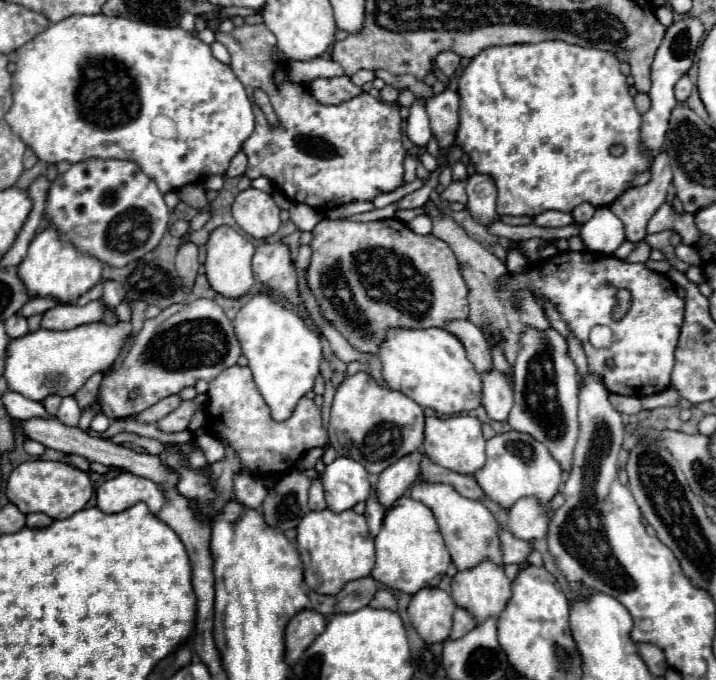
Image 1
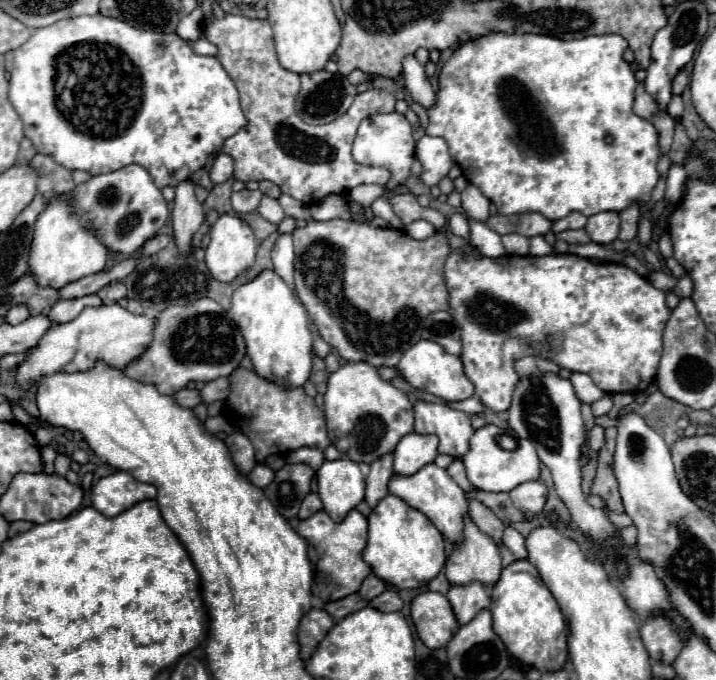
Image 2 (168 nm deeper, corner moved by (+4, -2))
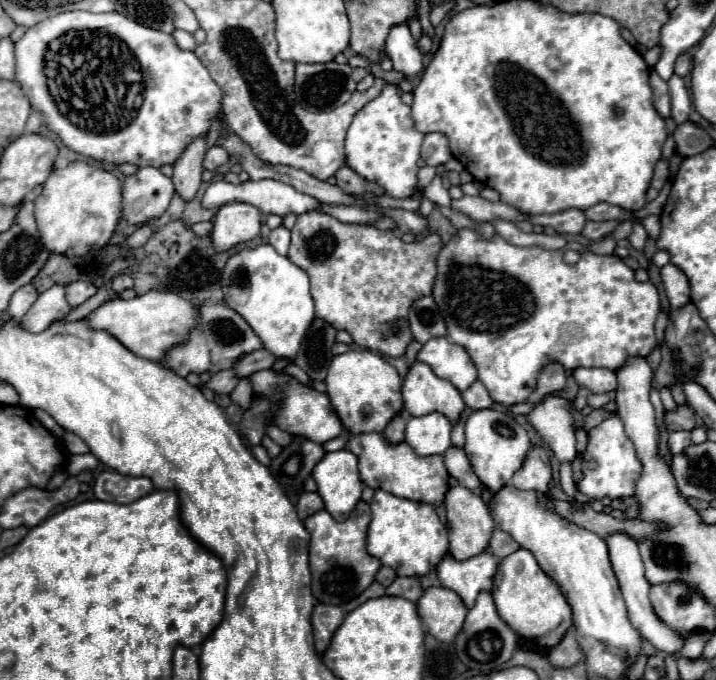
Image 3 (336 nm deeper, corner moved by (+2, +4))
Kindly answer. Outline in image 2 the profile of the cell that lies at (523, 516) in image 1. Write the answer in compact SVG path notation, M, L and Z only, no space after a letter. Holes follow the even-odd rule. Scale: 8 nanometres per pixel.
M537 479L537 481L521 483L521 487L515 487L509 495L511 495L511 501L521 511L525 511L527 519L533 519L543 511L543 505L547 501L547 487L541 479Z

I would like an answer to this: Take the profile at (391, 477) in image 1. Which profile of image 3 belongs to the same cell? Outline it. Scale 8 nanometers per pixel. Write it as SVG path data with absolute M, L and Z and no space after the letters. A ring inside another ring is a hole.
M441 413L409 417L405 427L405 443L421 457L443 455L451 447L453 423Z

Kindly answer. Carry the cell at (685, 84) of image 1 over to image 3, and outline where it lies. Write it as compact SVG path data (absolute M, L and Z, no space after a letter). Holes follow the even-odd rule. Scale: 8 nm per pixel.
M683 53L683 55L679 55L679 59L675 63L675 75L685 77L689 73L691 73L691 53Z

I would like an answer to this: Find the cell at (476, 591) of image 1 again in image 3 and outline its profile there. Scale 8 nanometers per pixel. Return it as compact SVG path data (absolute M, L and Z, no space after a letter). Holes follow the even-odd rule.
M455 479L449 481L449 491L445 495L445 509L447 509L447 519L449 519L449 555L457 561L467 561L475 555L481 555L487 551L495 521L489 513L489 507L485 501L477 495L473 495L469 489L463 489Z

